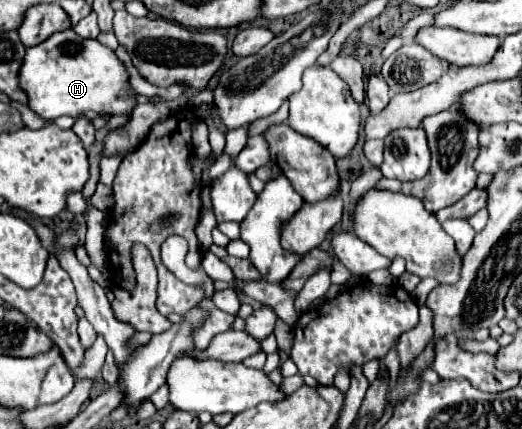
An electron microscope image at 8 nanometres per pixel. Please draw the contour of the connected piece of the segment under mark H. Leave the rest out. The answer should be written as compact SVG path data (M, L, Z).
M73 29L53 33L47 41L37 47L29 47L21 73L19 85L29 95L29 107L45 119L55 119L61 115L79 117L85 111L97 111L103 115L129 115L137 105L137 93L129 83L129 73L123 61L115 55L113 49L101 45L97 39L83 39Z

